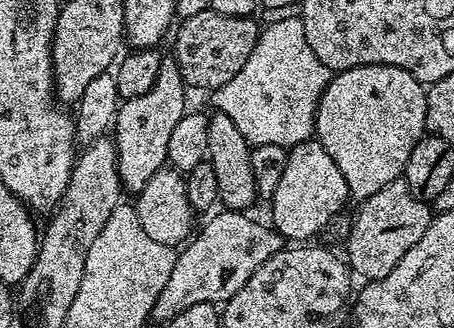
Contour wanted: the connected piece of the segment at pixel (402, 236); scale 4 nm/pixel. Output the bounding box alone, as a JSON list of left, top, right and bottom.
[346,180,434,280]

